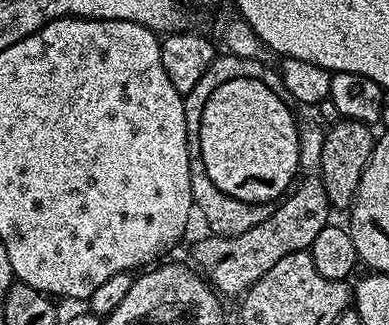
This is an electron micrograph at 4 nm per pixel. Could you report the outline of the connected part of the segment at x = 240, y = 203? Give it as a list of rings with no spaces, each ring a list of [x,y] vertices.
[[[225,51],[214,56],[211,67],[207,67],[207,71],[203,71],[203,75],[199,78],[199,83],[195,83],[195,87],[191,87],[191,91],[183,94],[185,102],[183,103],[183,111],[187,115],[187,159],[191,167],[191,195],[196,212],[201,213],[203,220],[209,224],[208,232],[218,237],[234,237],[235,235],[243,235],[243,231],[251,231],[251,227],[263,223],[263,219],[267,219],[273,214],[274,206],[266,203],[256,205],[255,203],[247,203],[243,199],[235,199],[231,195],[227,195],[223,191],[219,191],[219,187],[215,187],[215,183],[211,183],[211,179],[207,175],[207,171],[203,167],[203,155],[199,147],[199,127],[203,119],[203,107],[207,107],[207,99],[211,99],[211,95],[219,87],[223,87],[223,83],[231,83],[231,79],[259,79],[259,83],[263,83],[267,87],[271,87],[271,91],[275,91],[275,95],[283,98],[289,97],[287,87],[283,87],[283,79],[280,72],[276,68],[273,69],[261,59],[247,59],[246,57],[236,57],[234,53]]]

